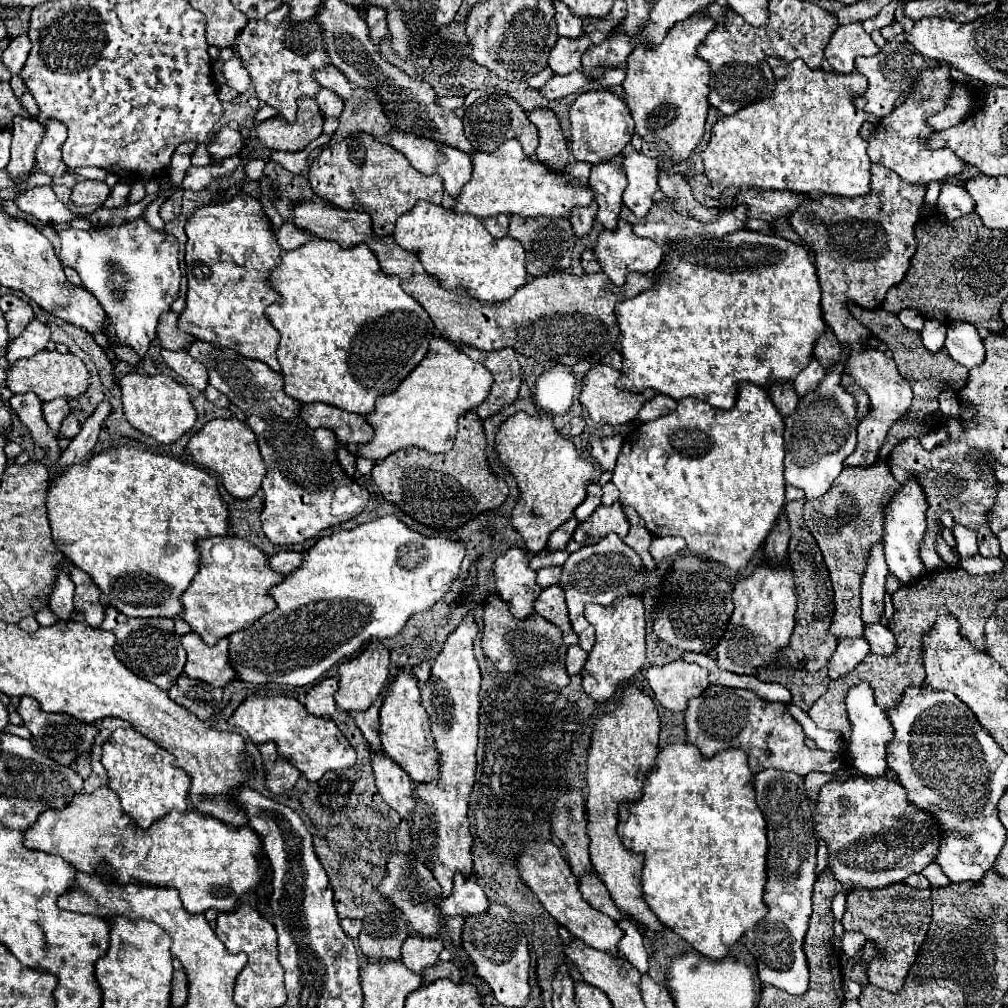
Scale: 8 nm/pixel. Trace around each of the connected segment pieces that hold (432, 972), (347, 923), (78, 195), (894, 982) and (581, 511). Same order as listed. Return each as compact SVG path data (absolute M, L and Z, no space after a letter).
M440 960L434 966L426 968L422 976L424 976L424 982L434 982L434 980L440 980L440 978L448 978L456 984L456 982L462 980L462 970L454 962L442 962Z
M340 920L340 926L342 926L342 930L350 936L350 938L356 938L358 936L358 932L360 932L360 928L362 928L362 920Z
M84 180L78 182L72 188L72 196L70 202L74 206L102 206L104 200L108 198L110 188L106 186L106 182L98 182L98 180Z
M904 882L890 884L880 890L854 888L846 896L846 914L842 918L842 926L846 932L862 932L866 940L874 940L878 946L878 954L868 964L868 980L870 984L884 988L888 992L898 992L904 988L910 966L916 960L918 948L922 946L928 932L928 916L930 916L930 892L912 888Z
M590 484L590 488L586 488L586 490L588 490L586 500L574 510L574 516L580 522L584 522L602 504L602 488L600 488L600 484Z

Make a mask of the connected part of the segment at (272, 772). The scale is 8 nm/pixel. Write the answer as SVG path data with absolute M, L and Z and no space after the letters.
M266 742L258 748L266 768L266 788L270 792L292 792L296 780L300 778L300 772L276 752L276 746L272 742Z

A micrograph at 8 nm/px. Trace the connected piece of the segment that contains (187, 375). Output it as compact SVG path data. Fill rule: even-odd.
M162 350L162 356L164 356L166 364L168 364L178 376L182 376L190 386L198 388L200 392L206 390L206 386L208 386L208 372L206 372L206 368L204 368L202 362L196 362L188 352Z

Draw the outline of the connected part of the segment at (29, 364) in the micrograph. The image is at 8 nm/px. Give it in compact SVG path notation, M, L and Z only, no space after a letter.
M42 350L32 358L22 358L18 360L10 370L8 370L8 380L6 386L14 392L14 394L26 394L26 392L34 392L40 396L42 402L50 402L54 398L68 398L68 400L76 400L80 396L86 394L90 384L90 372L84 366L84 362L74 356L74 354L60 354L56 350L48 352Z

